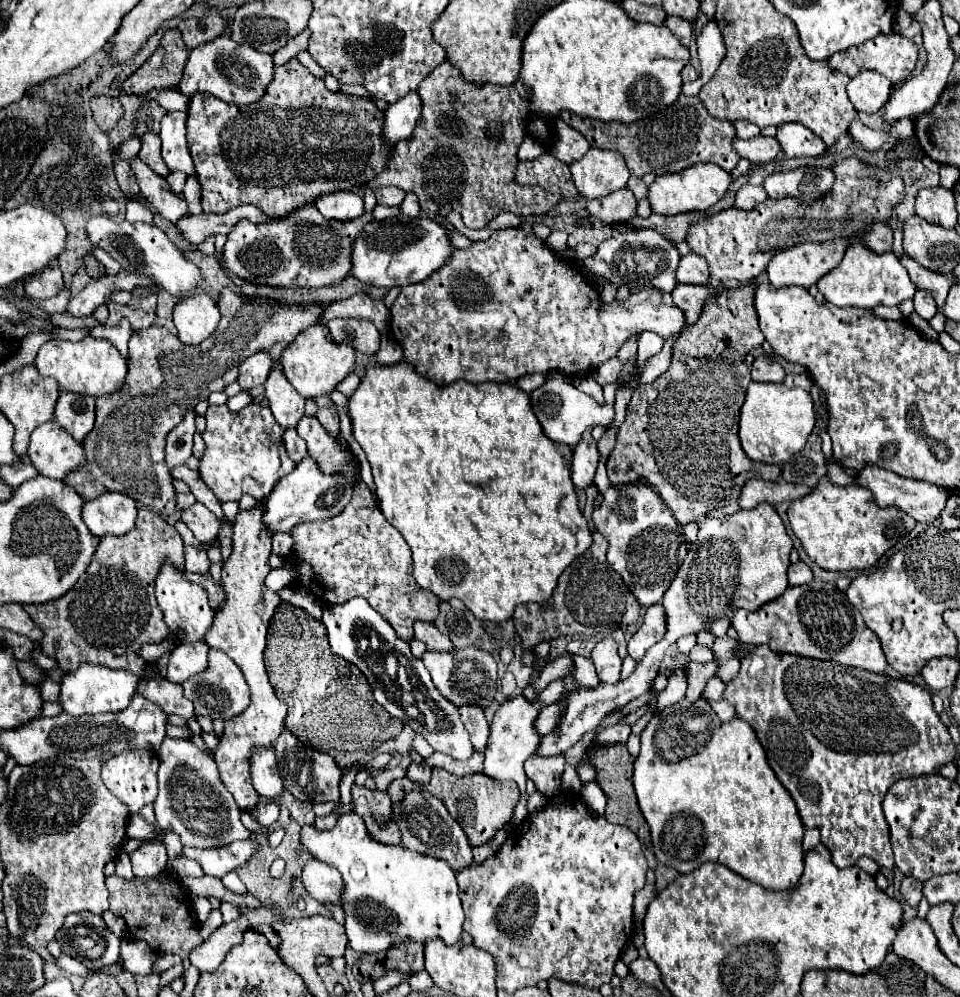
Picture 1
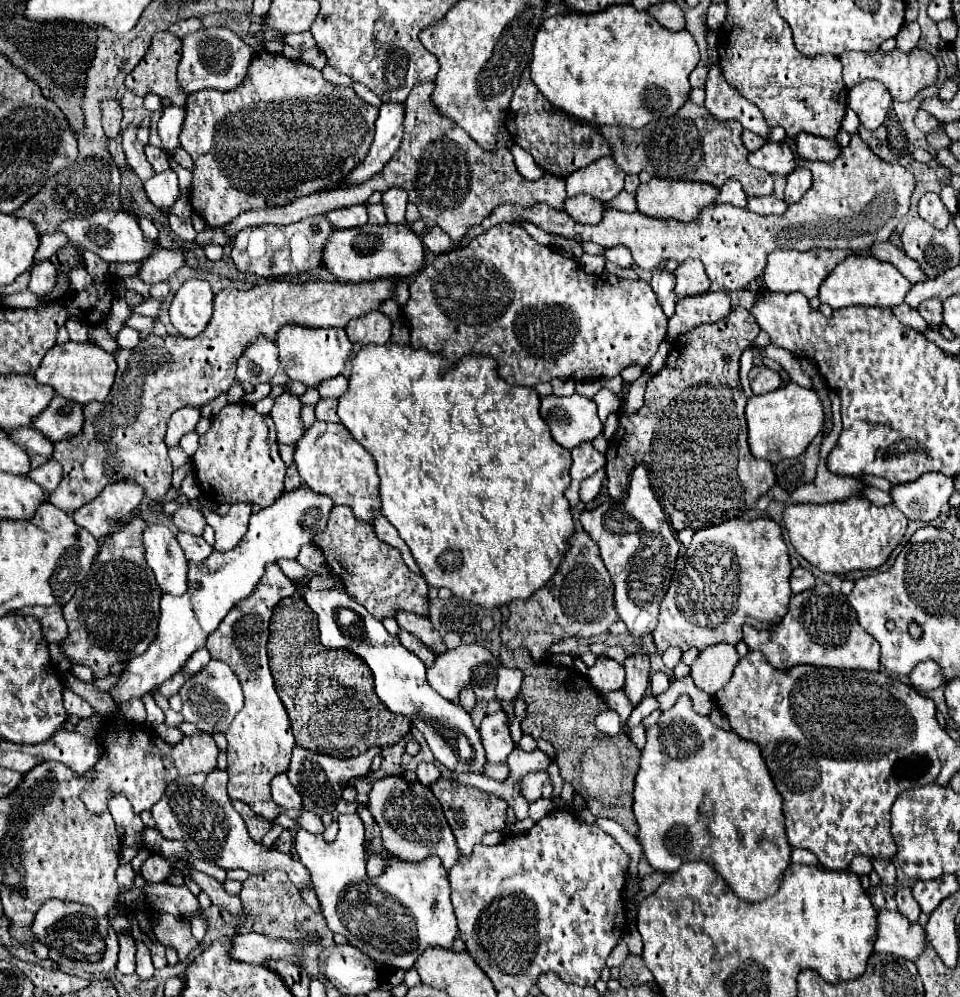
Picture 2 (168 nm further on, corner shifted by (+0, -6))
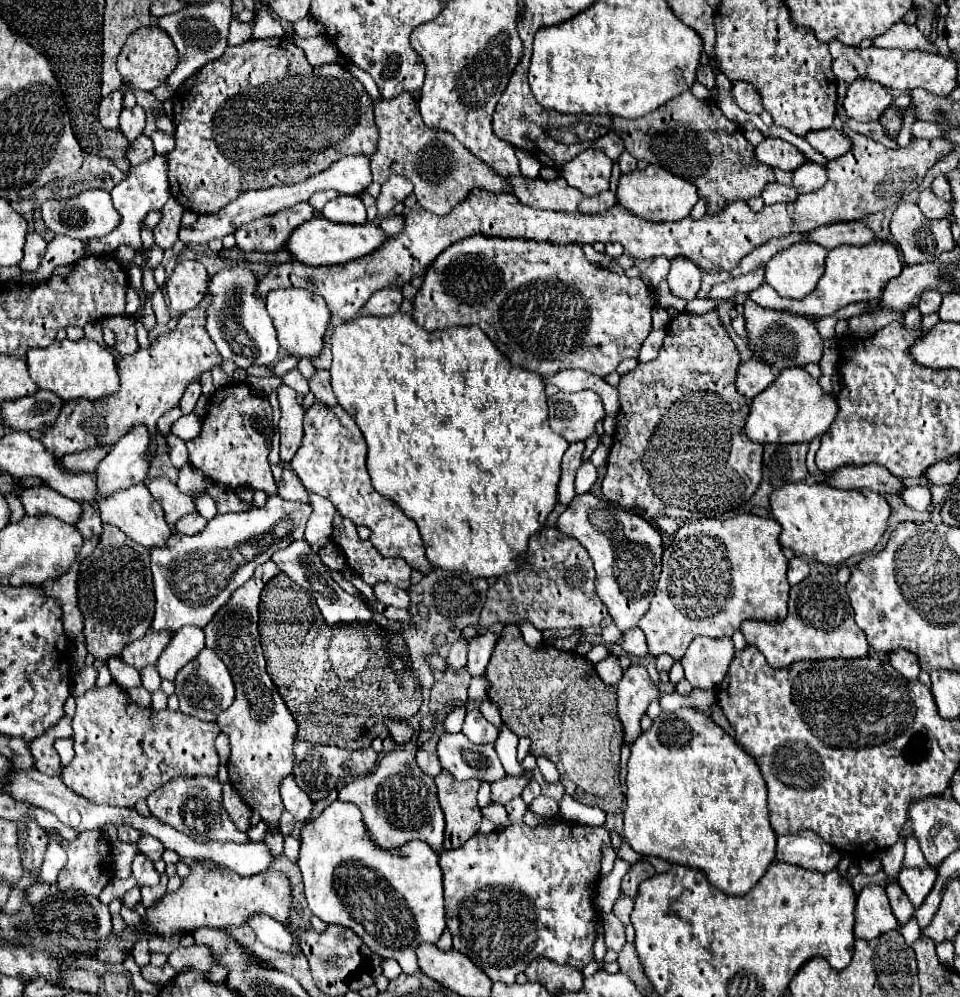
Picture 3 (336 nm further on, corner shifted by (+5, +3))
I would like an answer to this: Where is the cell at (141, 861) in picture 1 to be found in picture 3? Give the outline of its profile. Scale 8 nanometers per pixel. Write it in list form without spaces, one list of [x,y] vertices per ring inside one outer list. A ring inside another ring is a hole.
[[[136,854],[132,862],[132,874],[140,886],[156,886],[160,882],[160,874],[156,872],[154,862],[144,854]]]

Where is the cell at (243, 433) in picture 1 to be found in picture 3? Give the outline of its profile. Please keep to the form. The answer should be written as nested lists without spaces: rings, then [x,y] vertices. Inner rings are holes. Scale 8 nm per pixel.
[[[228,384],[214,392],[208,412],[202,422],[200,436],[186,442],[190,464],[204,472],[214,484],[226,488],[252,488],[266,494],[276,494],[276,480],[272,476],[268,454],[272,448],[272,406],[246,384]]]

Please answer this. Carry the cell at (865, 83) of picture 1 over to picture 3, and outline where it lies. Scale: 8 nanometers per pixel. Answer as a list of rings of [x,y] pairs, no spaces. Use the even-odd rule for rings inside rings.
[[[854,80],[844,98],[846,114],[858,122],[876,122],[890,106],[894,96],[874,80]]]

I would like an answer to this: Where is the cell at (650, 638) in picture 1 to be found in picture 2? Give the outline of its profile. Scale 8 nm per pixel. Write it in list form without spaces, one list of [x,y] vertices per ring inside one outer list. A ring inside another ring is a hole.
[[[645,647],[637,649],[641,651],[639,655],[633,653],[625,659],[625,671],[627,671],[627,679],[625,679],[625,695],[629,697],[631,705],[637,707],[649,687],[649,659],[645,657]]]

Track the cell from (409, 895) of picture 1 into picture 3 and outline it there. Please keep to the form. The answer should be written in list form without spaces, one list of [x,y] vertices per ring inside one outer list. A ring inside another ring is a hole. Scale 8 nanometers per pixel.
[[[332,802],[316,820],[310,820],[302,826],[300,830],[300,860],[298,860],[298,866],[300,866],[300,872],[304,876],[304,888],[306,888],[306,900],[308,900],[308,908],[312,910],[314,916],[318,916],[320,920],[324,920],[326,924],[340,924],[340,926],[346,926],[350,928],[352,932],[356,932],[362,942],[378,956],[382,958],[394,958],[400,966],[402,966],[402,972],[404,974],[412,974],[418,970],[418,964],[416,962],[416,946],[420,942],[436,942],[442,932],[446,930],[446,910],[444,910],[444,890],[442,890],[442,870],[438,866],[438,854],[426,844],[426,842],[420,842],[420,840],[414,840],[414,842],[408,842],[404,844],[402,848],[394,850],[394,852],[384,852],[380,848],[376,848],[370,838],[368,838],[368,832],[362,824],[362,816],[360,816],[360,810],[354,806],[354,804],[346,804],[346,802]]]

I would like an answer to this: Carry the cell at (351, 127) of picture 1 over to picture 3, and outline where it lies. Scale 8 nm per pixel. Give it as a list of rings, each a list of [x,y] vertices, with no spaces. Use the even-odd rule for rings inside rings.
[[[284,36],[228,46],[220,60],[208,62],[174,94],[176,148],[166,156],[170,192],[190,212],[216,214],[248,190],[298,184],[348,154],[372,156],[378,144],[372,104],[374,100],[348,68],[310,66],[304,50]]]

